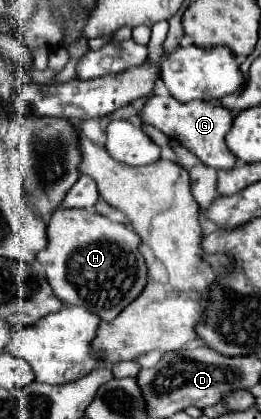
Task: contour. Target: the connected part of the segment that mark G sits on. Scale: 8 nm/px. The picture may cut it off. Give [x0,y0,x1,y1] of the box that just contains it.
[137,95,237,169]

